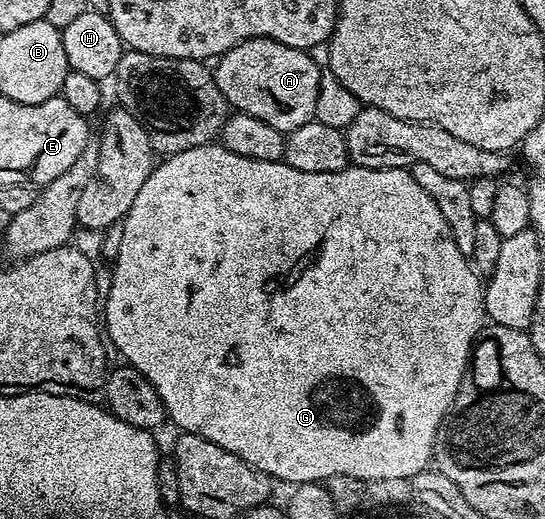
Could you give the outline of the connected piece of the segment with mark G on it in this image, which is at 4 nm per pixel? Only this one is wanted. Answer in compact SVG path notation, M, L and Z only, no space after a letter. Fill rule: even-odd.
M198 144L186 152L167 155L163 160L157 161L153 165L150 176L146 184L142 184L142 189L138 192L134 204L130 204L130 212L124 218L122 228L122 246L120 247L114 267L110 270L111 282L107 294L102 298L102 330L109 338L118 352L121 353L123 361L129 366L133 366L142 372L154 386L154 392L164 405L164 413L169 423L173 422L177 431L186 434L197 434L210 444L218 444L218 448L226 448L226 452L234 452L246 464L250 464L255 470L261 470L273 480L281 478L284 482L299 484L302 482L323 483L325 478L330 476L354 476L361 480L371 480L381 478L382 480L394 480L395 478L409 478L415 474L420 474L429 469L434 458L436 448L436 433L442 424L442 420L448 415L448 410L452 406L454 396L460 387L460 381L464 379L464 373L468 370L468 364L472 356L472 346L476 343L476 337L486 325L486 315L484 313L484 288L485 283L481 275L476 273L475 266L472 265L469 255L454 244L454 236L450 236L450 224L442 216L438 204L430 200L430 196L414 180L414 176L407 169L402 170L375 170L374 168L362 168L349 164L344 170L338 172L298 172L298 168L290 168L282 160L279 162L267 162L266 160L250 160L246 156L238 156L230 152L225 146L219 144ZM324 190L376 190L376 226L352 226L352 214L324 214L328 206L336 206L336 210L348 210L352 206L352 198L340 198L340 202L332 202L332 198L324 198ZM372 234L376 234L376 246L388 246L388 258L372 258Z

